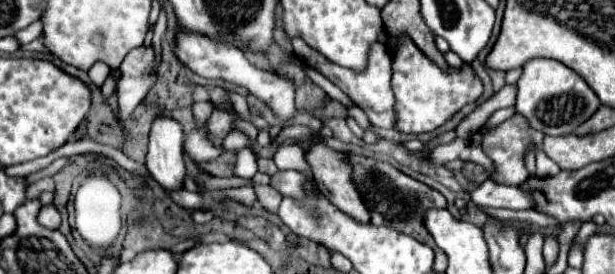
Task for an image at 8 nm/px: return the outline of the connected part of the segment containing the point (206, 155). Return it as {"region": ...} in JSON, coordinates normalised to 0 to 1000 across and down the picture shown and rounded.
{"region":[[[312,471],[309,485],[302,485],[299,507],[299,544],[302,558],[319,580],[319,588],[348,588],[354,573],[361,573],[367,558],[364,536],[351,536],[345,529],[338,507],[332,507],[319,471]]]}

